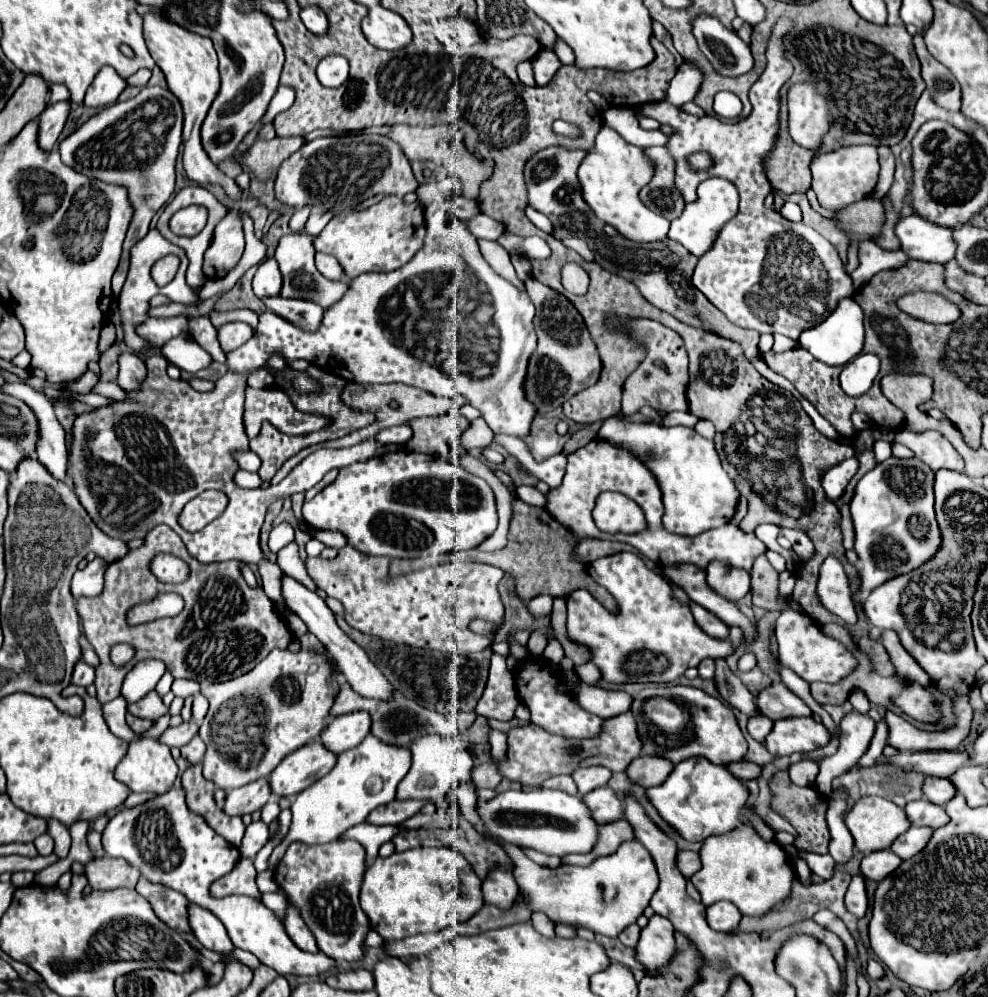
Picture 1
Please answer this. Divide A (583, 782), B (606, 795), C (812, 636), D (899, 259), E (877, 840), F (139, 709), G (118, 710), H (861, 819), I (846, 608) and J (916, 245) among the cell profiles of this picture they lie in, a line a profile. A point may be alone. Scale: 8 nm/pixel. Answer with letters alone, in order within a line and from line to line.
A
B
C
D
E H
F
G
I
J

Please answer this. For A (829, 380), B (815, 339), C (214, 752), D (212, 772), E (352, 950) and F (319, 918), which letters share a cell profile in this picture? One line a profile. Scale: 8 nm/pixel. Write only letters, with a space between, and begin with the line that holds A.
A
B
C D
E F

